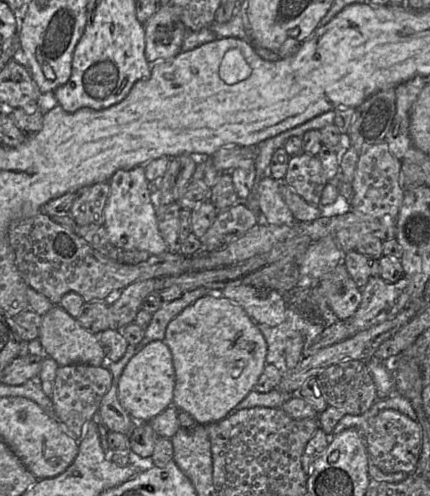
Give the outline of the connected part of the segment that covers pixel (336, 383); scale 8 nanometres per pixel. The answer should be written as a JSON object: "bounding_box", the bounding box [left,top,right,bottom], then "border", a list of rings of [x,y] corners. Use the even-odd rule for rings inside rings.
{"bounding_box":[316,360,377,415],"border":[[[344,360],[323,370],[316,381],[328,406],[344,414],[360,415],[377,400],[366,361]]]}

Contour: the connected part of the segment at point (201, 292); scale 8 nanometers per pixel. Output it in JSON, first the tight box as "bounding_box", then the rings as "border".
{"bounding_box":[137,287,220,351],"border":[[[200,287],[195,290],[184,292],[180,298],[174,301],[162,304],[160,308],[152,314],[151,321],[145,330],[144,337],[137,345],[137,351],[152,341],[163,341],[169,322],[197,299],[208,294],[219,292],[220,291],[210,291],[208,288]]]}

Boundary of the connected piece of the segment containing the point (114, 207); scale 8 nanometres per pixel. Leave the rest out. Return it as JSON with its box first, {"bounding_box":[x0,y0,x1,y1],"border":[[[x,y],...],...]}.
{"bounding_box":[103,166,169,256],"border":[[[137,166],[130,170],[117,170],[109,180],[109,187],[110,191],[103,213],[103,226],[110,242],[125,251],[145,251],[151,256],[169,251],[158,228],[156,202],[148,189],[144,167]]]}

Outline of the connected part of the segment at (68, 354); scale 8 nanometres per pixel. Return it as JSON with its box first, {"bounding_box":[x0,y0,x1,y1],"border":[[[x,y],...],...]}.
{"bounding_box":[38,305,106,367],"border":[[[54,305],[42,316],[38,339],[43,347],[44,355],[54,359],[59,366],[84,364],[98,367],[104,366],[104,361],[106,361],[98,335],[84,329],[60,305]]]}

